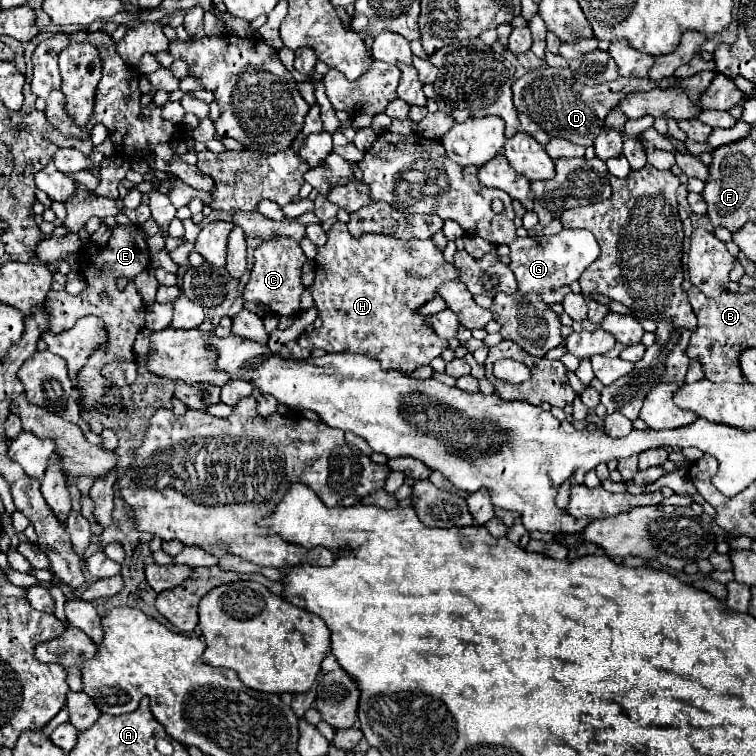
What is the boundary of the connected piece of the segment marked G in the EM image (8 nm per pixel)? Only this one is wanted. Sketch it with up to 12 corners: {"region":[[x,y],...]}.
{"region":[[585,229],[517,237],[521,293],[571,285],[599,257]]}

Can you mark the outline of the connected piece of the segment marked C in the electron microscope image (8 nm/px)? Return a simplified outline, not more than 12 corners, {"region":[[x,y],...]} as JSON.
{"region":[[277,237],[255,249],[245,301],[295,317],[305,255]]}

